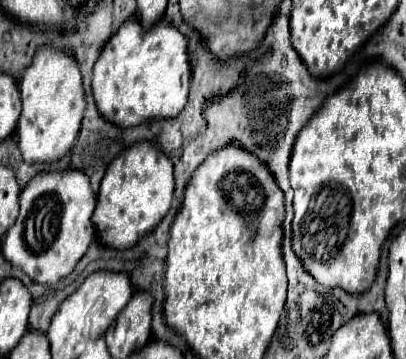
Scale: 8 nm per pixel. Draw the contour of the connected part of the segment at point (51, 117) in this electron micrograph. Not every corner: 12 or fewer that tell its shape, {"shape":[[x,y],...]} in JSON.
{"shape":[[43,47],[19,83],[29,163],[63,157],[85,91],[73,55]]}

